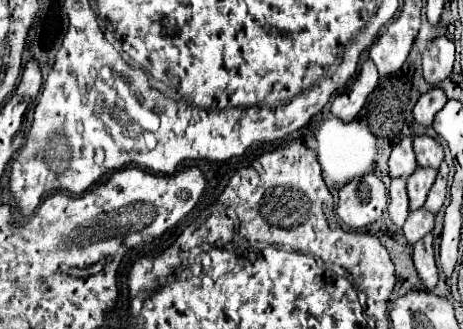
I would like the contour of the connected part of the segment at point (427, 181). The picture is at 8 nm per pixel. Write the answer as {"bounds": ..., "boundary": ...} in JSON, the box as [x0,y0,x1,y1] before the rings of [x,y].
{"bounds":[408,167,436,211],"boundary":[[[418,167],[410,177],[408,177],[408,197],[410,197],[410,211],[416,211],[424,205],[426,195],[430,187],[434,185],[436,171],[434,169],[424,169]]]}

